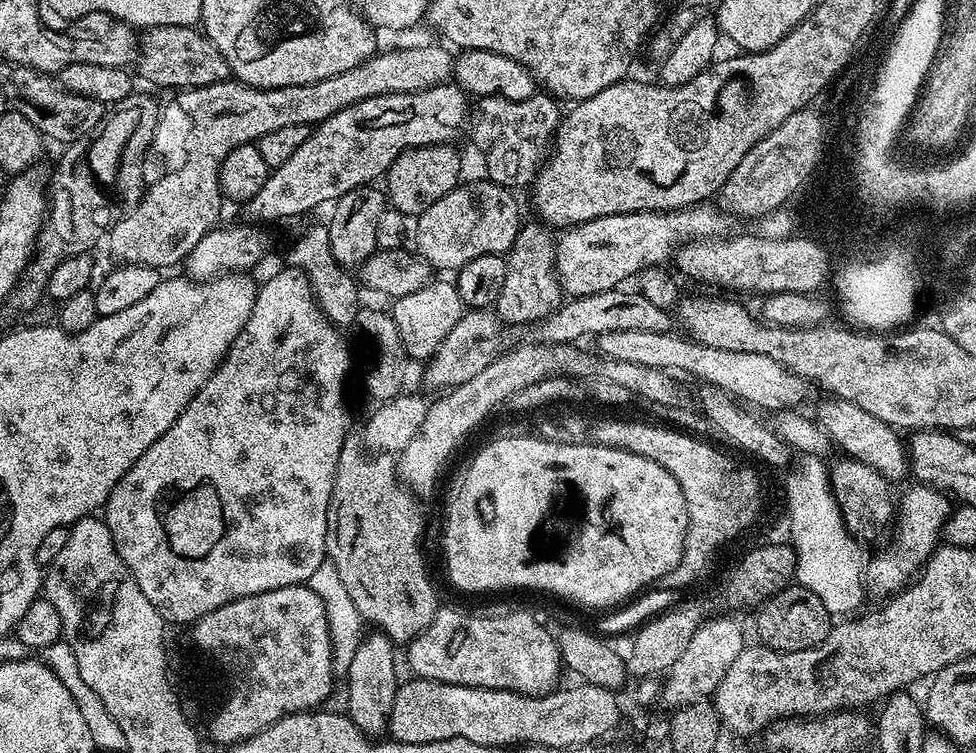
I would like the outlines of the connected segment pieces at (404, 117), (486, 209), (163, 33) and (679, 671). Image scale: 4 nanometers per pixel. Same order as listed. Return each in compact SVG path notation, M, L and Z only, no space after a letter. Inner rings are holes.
M449 82L446 84L437 84L435 88L427 88L421 92L407 92L406 94L382 94L374 98L366 98L362 102L354 102L354 106L346 106L346 110L338 110L338 114L334 114L330 118L326 118L321 124L315 125L309 131L306 142L302 142L302 146L298 146L298 150L294 150L294 154L290 154L290 158L286 158L286 162L282 162L282 166L271 169L269 171L266 182L262 186L262 190L258 190L258 194L254 194L254 198L250 198L243 205L245 221L256 222L252 220L284 220L287 216L300 216L303 212L312 212L315 208L331 205L333 202L342 199L342 197L350 190L355 188L363 188L371 185L372 180L376 180L387 173L389 166L398 158L398 154L402 154L407 148L421 148L422 146L430 146L431 144L452 144L455 136L459 134L460 127L465 127L466 121L470 115L470 97L459 84Z
M487 178L476 180L473 184L457 184L450 194L438 198L438 202L431 204L421 216L415 217L415 251L421 260L436 270L459 270L483 255L507 254L522 225L520 208L512 196L515 195L509 189L493 184Z
M158 26L147 29L138 40L139 64L142 79L171 90L223 84L230 76L226 58L222 58L218 46L214 46L214 42L210 42L196 26Z
M732 618L707 619L694 633L686 650L668 669L663 681L661 701L675 710L715 695L730 665L746 646L741 626Z

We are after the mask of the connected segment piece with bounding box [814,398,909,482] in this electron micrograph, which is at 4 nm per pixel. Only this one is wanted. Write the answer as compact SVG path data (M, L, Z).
M824 398L824 401L817 406L816 412L814 411L814 419L820 425L820 429L828 436L829 441L835 447L837 444L844 451L842 453L845 457L865 463L866 466L872 467L873 470L884 476L889 482L895 482L895 480L900 479L904 474L905 476L907 475L909 471L909 458L905 443L903 440L901 442L899 438L901 435L891 425L882 422L878 418L874 418L874 414L866 414L866 410L862 410L862 406L858 406L854 402L846 402L845 400Z

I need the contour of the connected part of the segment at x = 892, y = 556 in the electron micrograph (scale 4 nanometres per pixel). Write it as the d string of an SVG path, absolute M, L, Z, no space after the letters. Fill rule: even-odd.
M914 486L898 500L896 545L885 556L876 556L866 564L866 588L879 598L891 598L901 588L912 583L918 570L931 558L942 540L944 524L952 512L954 504L943 491L929 486Z

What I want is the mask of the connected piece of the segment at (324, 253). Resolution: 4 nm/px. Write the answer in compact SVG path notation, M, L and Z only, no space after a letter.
M327 227L306 229L293 242L292 249L288 252L288 260L292 263L289 265L295 271L301 272L308 279L308 284L312 287L312 296L316 299L316 305L324 311L329 322L341 330L351 329L355 325L356 315L359 314L362 307L361 289L358 287L353 273L340 267L334 258L330 250Z

